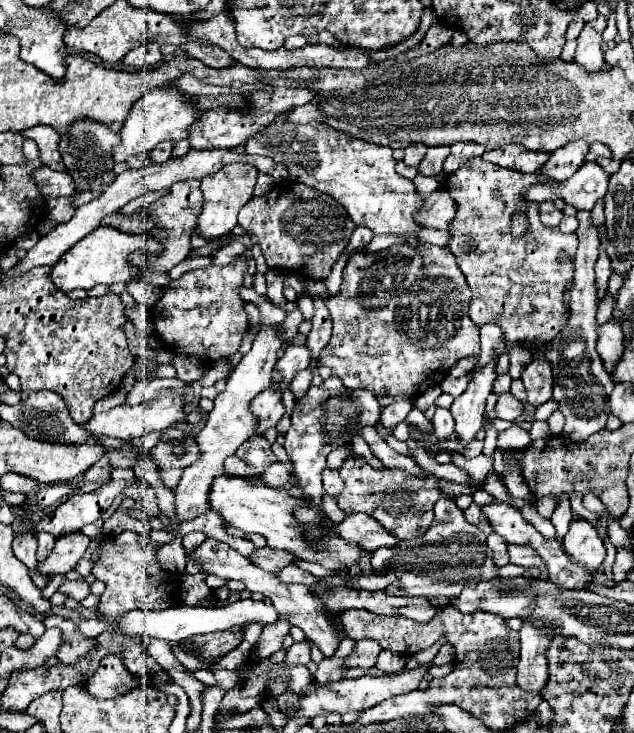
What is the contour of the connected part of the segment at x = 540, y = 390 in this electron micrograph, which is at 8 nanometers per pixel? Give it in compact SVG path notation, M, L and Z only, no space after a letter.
M544 356L534 358L522 372L522 382L526 386L528 404L540 406L552 398L552 368Z

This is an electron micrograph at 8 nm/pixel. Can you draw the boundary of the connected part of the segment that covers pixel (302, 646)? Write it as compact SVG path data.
M308 640L296 642L292 644L292 648L288 648L286 658L284 658L286 666L298 666L298 664L306 666L308 662L310 662L310 642Z

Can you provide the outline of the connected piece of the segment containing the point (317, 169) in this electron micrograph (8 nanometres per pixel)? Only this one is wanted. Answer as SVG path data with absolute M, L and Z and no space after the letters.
M288 112L278 114L262 132L256 132L252 138L248 138L244 142L244 148L246 148L246 154L270 156L270 158L274 158L274 162L284 164L290 172L292 182L302 182L302 184L312 186L314 190L320 190L320 192L332 196L334 200L338 200L348 210L348 214L356 226L366 226L374 234L384 234L384 232L406 234L408 246L420 244L416 240L416 232L420 230L420 226L414 222L412 216L414 216L414 210L418 210L418 206L422 206L422 196L414 190L414 184L408 178L396 174L396 170L394 170L396 162L392 158L392 148L354 138L346 132L330 128L328 124L320 124L320 126L290 124Z

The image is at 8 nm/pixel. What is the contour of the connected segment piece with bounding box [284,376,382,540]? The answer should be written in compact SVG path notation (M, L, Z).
M332 376L324 380L320 386L310 386L310 390L296 400L296 406L292 410L292 426L284 434L286 438L286 452L294 462L294 472L292 476L298 478L298 488L302 488L304 494L310 494L310 508L298 508L296 518L306 530L306 538L316 540L322 536L320 522L322 522L322 510L320 510L320 500L322 500L322 470L326 464L326 456L346 444L354 434L358 434L364 426L374 426L380 420L380 404L374 398L374 394L366 390L348 390L338 376Z

